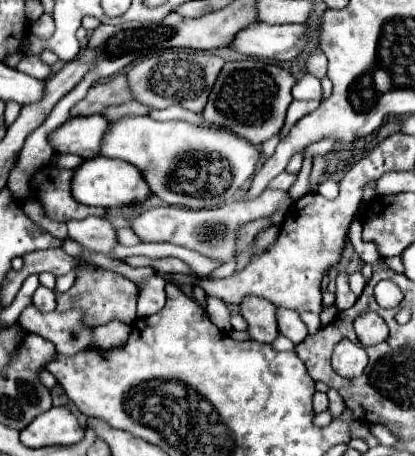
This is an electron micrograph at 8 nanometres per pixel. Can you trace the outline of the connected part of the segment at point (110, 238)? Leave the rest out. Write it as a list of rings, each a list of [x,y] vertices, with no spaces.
[[[89,216],[85,220],[69,220],[69,238],[87,248],[89,252],[111,256],[117,242],[117,230],[105,218]]]

